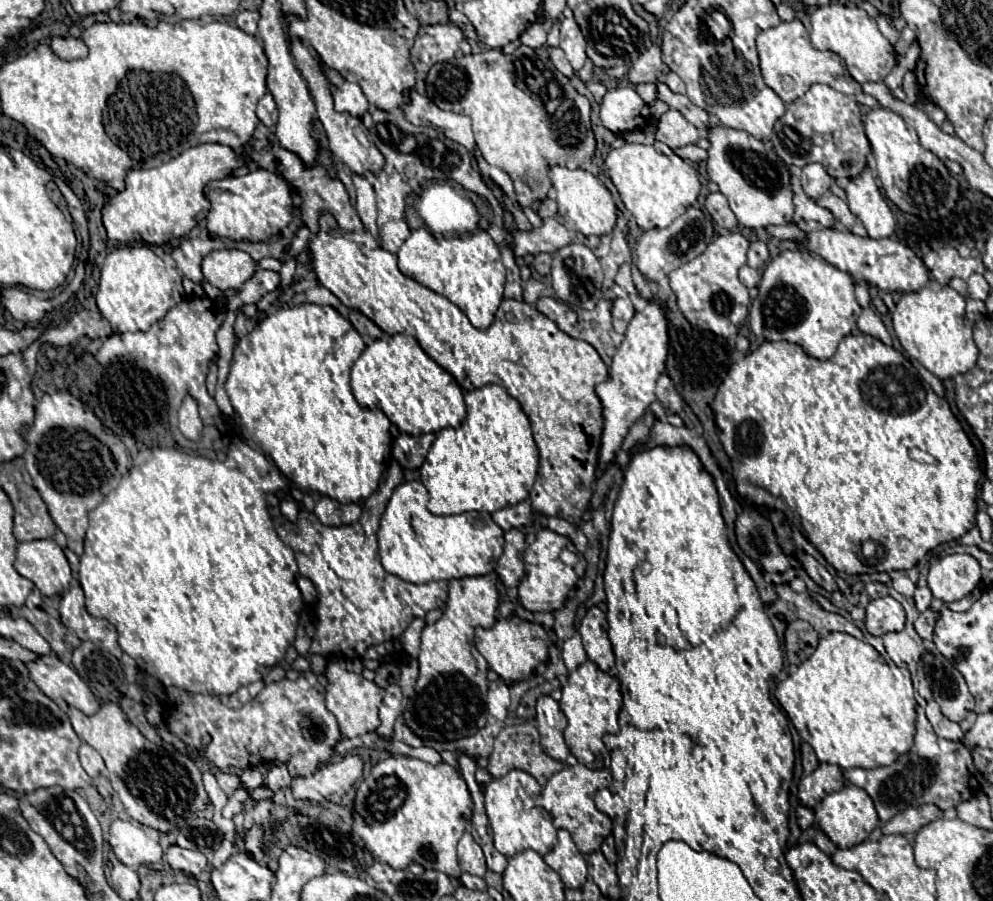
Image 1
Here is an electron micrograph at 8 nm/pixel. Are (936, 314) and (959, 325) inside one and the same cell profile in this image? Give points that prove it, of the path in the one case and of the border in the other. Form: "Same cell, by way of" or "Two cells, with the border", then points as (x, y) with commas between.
Same cell, by way of (936, 318), (943, 313)

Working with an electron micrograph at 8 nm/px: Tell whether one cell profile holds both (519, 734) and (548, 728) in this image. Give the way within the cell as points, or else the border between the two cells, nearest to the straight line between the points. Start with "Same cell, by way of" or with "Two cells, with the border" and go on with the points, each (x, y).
Two cells, with the border (533, 721), (534, 725), (538, 728), (544, 751), (552, 759), (564, 762)

